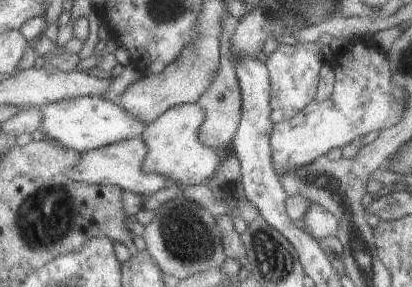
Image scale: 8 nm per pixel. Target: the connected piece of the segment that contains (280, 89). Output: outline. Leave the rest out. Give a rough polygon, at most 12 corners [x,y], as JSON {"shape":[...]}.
{"shape":[[318,42],[268,57],[273,124],[313,101],[325,59]]}

